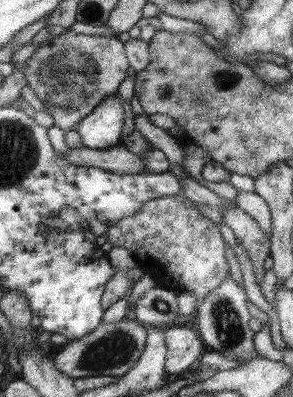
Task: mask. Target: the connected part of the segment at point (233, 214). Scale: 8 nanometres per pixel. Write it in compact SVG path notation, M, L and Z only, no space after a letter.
M240 208L223 211L225 223L236 232L236 237L248 251L254 265L257 282L263 284L267 276L265 262L272 256L274 242L261 224L251 214Z

